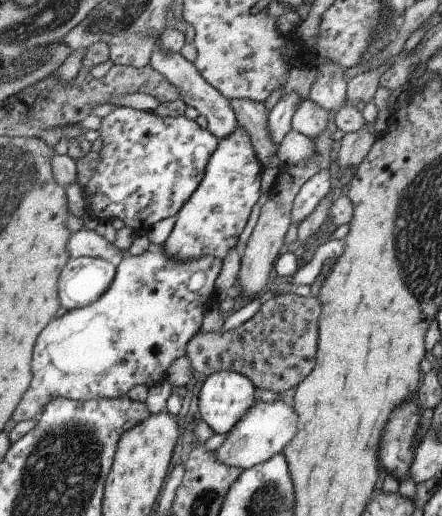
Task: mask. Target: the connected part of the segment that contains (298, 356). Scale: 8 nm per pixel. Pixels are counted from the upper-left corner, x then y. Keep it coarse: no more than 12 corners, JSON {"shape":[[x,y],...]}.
{"shape":[[315,296],[267,299],[242,325],[185,347],[206,377],[296,388],[316,366]]}

